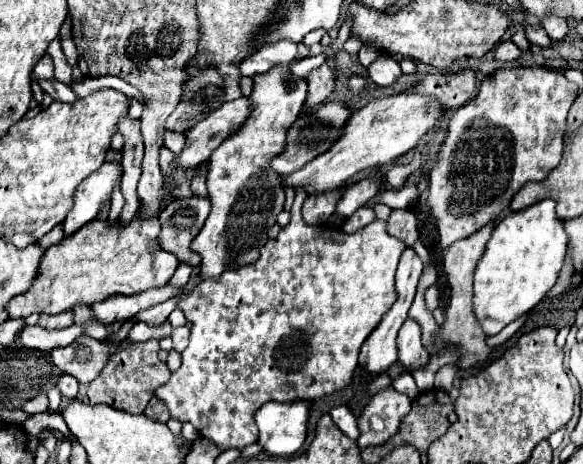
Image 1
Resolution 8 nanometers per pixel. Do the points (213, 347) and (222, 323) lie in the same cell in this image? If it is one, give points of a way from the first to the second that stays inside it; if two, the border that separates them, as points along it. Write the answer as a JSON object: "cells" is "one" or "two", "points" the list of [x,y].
{"cells":"one","points":[[212,345],[219,338]]}

